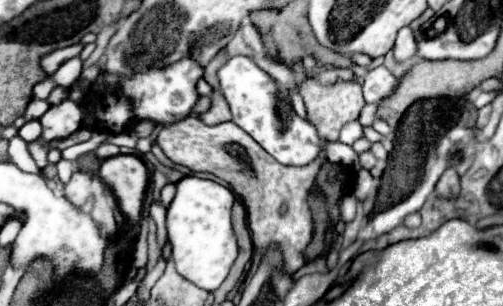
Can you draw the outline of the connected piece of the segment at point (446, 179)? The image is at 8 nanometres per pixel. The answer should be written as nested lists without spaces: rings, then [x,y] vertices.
[[[448,168],[442,174],[440,182],[436,184],[436,196],[438,198],[456,198],[458,192],[460,192],[460,178],[454,172],[454,168]]]

